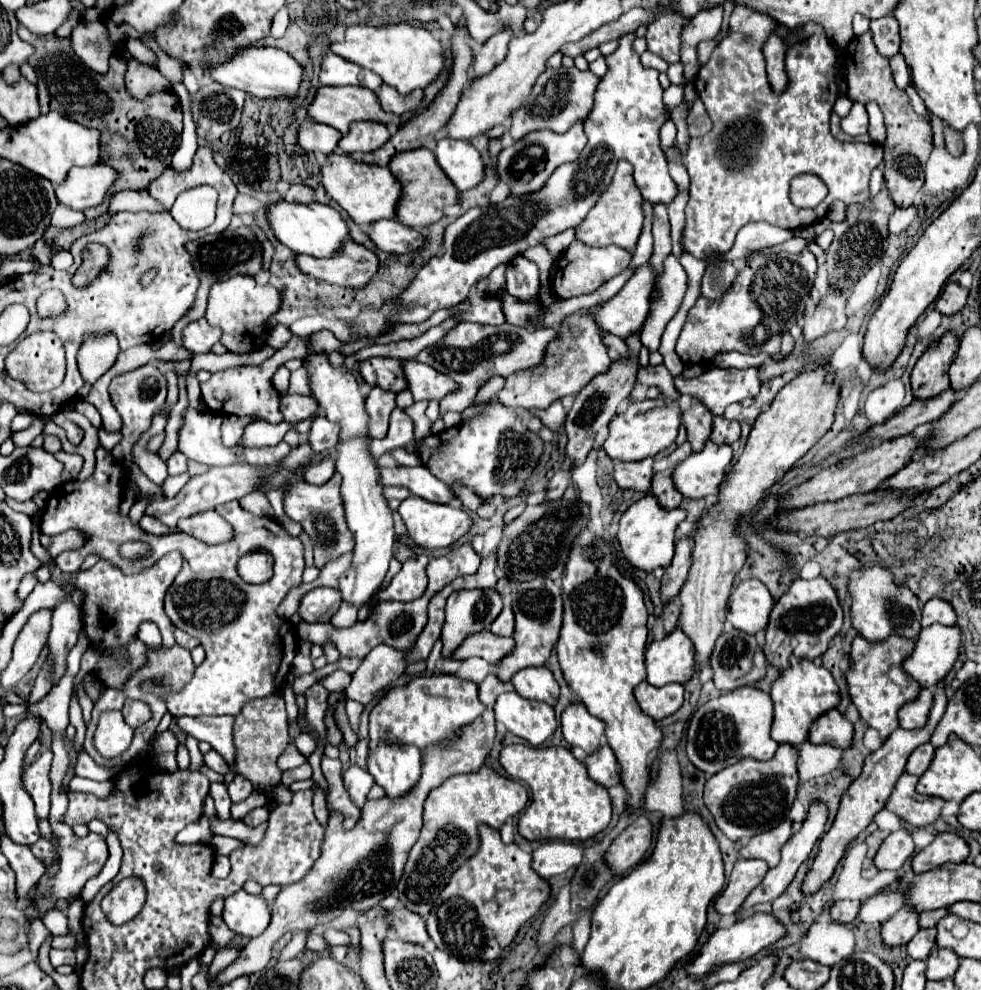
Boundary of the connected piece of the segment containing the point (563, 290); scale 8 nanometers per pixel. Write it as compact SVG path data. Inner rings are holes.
M572 242L566 254L562 254L552 270L552 288L560 298L574 298L580 294L590 294L610 278L624 272L630 264L632 254L624 252L622 248L588 248L580 242Z

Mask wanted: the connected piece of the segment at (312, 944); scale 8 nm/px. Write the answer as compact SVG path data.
M314 930L310 932L310 938L308 938L306 946L308 946L308 950L314 950L314 952L324 952L324 950L330 948L328 942L326 942L318 932L314 932Z

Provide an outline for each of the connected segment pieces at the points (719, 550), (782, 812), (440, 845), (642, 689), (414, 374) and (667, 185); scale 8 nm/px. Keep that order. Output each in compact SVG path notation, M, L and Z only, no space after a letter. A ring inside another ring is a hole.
M820 364L810 372L798 374L790 384L786 384L774 398L772 406L764 410L748 436L746 448L726 474L718 490L718 500L706 508L706 514L698 520L698 530L694 534L692 566L688 578L680 590L682 612L678 618L680 628L692 640L696 648L696 664L700 668L708 666L716 638L726 628L726 602L732 592L734 576L746 562L748 544L742 538L738 518L750 512L776 482L826 434L834 422L834 410L838 402L838 384L826 384L826 366Z
M780 744L776 754L762 762L754 758L742 758L736 764L716 772L704 786L704 804L714 816L716 826L732 840L752 838L760 832L772 830L784 818L796 798L798 784L798 748Z
M482 766L478 772L452 776L442 786L434 788L424 804L424 826L420 840L412 846L404 876L398 884L400 902L426 918L444 884L448 884L448 876L456 870L456 866L468 860L468 856L476 854L480 844L478 824L500 828L508 818L522 812L526 802L528 792L520 782L500 776L488 766Z
M640 682L634 688L634 696L644 714L654 718L656 722L674 714L684 702L684 686L682 684L668 684L656 688L648 682Z
M402 360L402 370L408 380L408 388L414 400L442 400L448 392L456 390L456 382L450 376L436 372L432 366L414 360Z
M634 32L622 36L618 48L606 56L608 72L598 84L592 116L584 122L588 144L576 162L560 166L550 176L548 184L532 196L508 196L500 204L472 208L454 220L444 232L444 252L432 256L416 274L412 284L400 294L404 304L416 304L412 312L404 312L404 322L424 322L436 310L460 304L466 300L472 286L488 276L498 264L506 264L518 252L540 244L546 236L554 236L580 224L592 204L596 204L600 192L610 184L620 158L634 164L638 188L642 190L644 200L668 206L676 198L678 186L668 174L666 156L662 154L658 140L662 124L670 118L670 108L662 100L664 90L658 82L658 72L640 64L640 56L632 46L634 40Z

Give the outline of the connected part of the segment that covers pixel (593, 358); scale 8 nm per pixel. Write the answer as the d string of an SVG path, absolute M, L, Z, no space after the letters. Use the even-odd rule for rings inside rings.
M580 310L572 316L568 316L562 322L560 332L562 332L562 336L548 346L542 366L524 370L524 372L516 372L506 378L504 388L498 392L500 400L506 406L524 408L524 410L546 410L554 400L580 392L580 388L584 388L584 384L588 384L588 380L592 380L592 376L596 376L596 372L604 372L604 368L608 368L610 358L598 336L600 328L592 320L592 316L586 314L586 310Z

